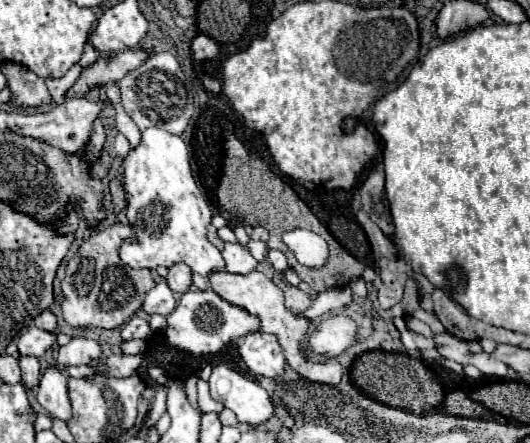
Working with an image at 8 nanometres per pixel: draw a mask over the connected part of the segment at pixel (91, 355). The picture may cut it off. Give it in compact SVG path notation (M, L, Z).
M74 337L68 345L60 347L58 351L58 365L90 365L102 357L102 349L96 341L86 337Z

